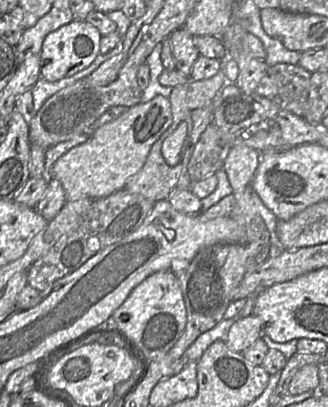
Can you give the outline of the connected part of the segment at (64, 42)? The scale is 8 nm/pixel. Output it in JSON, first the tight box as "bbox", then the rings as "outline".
{"bbox":[39,19,101,82],"outline":[[[82,19],[73,20],[49,33],[39,55],[41,78],[50,82],[59,81],[87,68],[100,54],[101,38],[100,31]]]}

